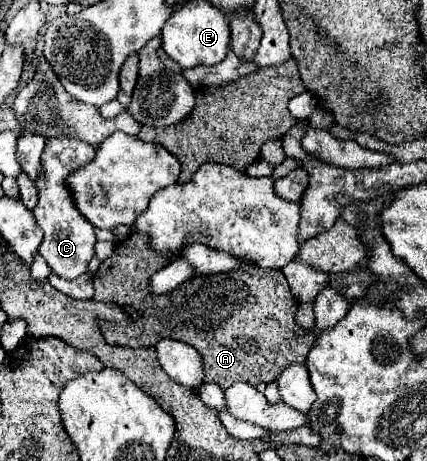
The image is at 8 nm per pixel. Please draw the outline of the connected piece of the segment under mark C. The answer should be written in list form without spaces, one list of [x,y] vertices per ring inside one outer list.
[[[75,138],[47,140],[41,156],[41,176],[35,182],[39,192],[39,202],[33,208],[33,216],[39,228],[45,232],[43,242],[39,246],[39,254],[47,260],[53,274],[65,280],[75,280],[77,276],[81,276],[87,270],[89,260],[95,256],[93,246],[97,240],[93,226],[91,222],[87,222],[87,218],[83,218],[83,214],[79,214],[79,210],[75,210],[75,200],[65,182],[71,176],[71,172],[79,170],[81,166],[87,166],[93,158],[95,158],[95,148],[81,140]]]

